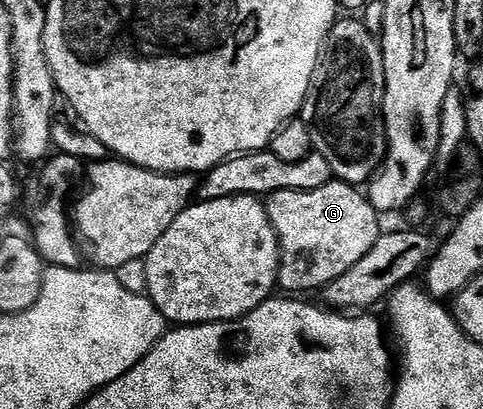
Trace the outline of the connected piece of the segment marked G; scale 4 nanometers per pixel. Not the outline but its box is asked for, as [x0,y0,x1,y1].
[266,179,381,295]

